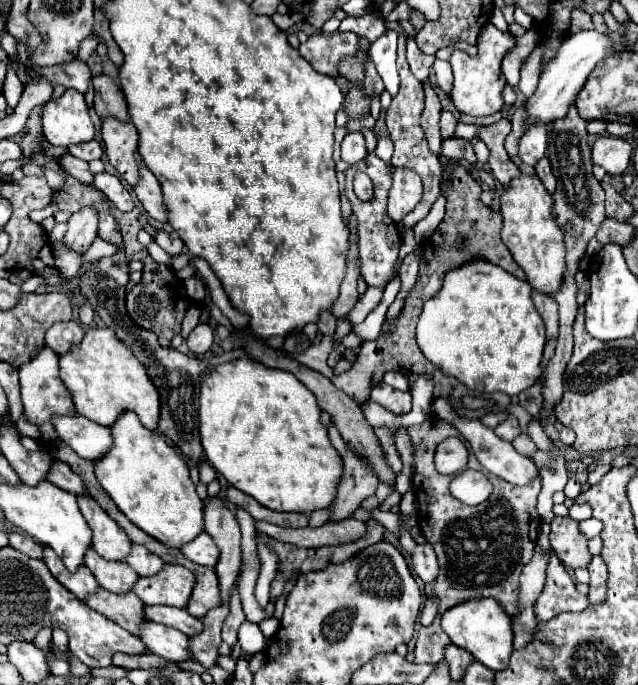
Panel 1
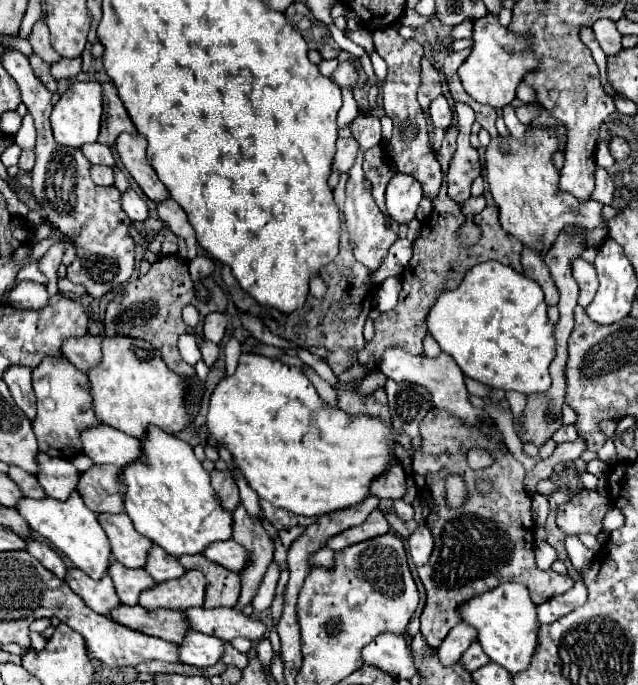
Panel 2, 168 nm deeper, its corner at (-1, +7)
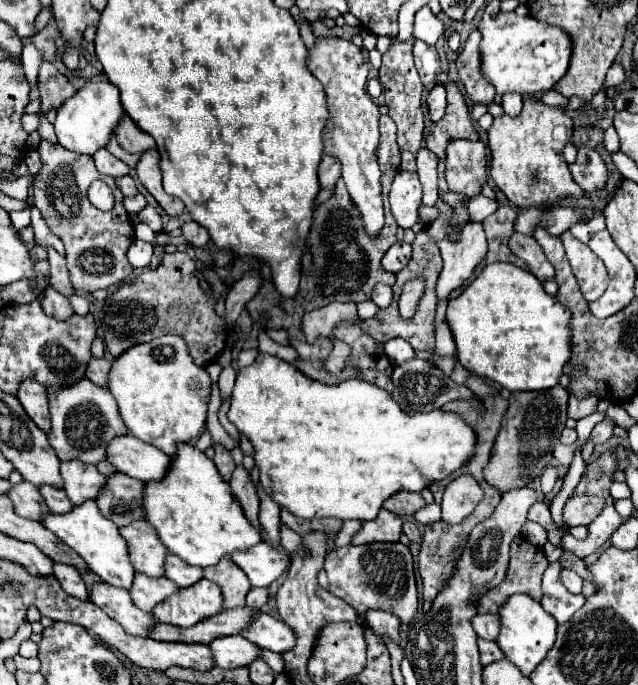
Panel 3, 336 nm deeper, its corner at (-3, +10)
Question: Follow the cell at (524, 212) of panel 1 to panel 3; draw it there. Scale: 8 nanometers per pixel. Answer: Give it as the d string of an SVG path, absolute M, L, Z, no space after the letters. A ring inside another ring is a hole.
M527 95L523 101L523 111L517 117L501 115L493 119L489 127L489 149L491 149L491 177L495 185L507 195L507 199L517 207L529 205L551 205L563 201L565 195L583 197L583 189L577 187L569 173L569 165L561 151L571 141L573 121L567 111L549 107L541 99Z

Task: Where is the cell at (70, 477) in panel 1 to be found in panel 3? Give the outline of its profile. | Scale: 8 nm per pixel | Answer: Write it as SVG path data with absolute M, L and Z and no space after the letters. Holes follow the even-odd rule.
M115 473L107 477L107 487L97 497L97 505L101 513L111 519L115 525L125 527L133 521L145 519L141 497L145 483L131 479L125 473Z

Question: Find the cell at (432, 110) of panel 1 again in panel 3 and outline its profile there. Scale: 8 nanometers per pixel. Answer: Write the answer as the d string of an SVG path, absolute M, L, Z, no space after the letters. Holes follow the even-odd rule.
M415 39L413 57L415 57L415 67L421 75L423 85L435 85L441 73L441 63L439 63L439 55L435 47L429 47L427 43Z

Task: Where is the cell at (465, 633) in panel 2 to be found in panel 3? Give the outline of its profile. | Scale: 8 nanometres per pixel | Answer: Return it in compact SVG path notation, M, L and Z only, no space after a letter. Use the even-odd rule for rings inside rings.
M481 613L473 619L473 629L477 631L479 637L483 639L491 639L495 641L497 639L497 633L499 633L499 613Z

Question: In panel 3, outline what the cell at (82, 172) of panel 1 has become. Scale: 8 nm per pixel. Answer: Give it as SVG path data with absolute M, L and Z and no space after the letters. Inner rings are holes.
M127 175L127 177L121 177L121 179L117 179L115 181L117 183L117 187L121 189L121 193L125 195L125 197L133 197L133 195L137 195L139 191L137 191L137 185L135 185L135 181Z

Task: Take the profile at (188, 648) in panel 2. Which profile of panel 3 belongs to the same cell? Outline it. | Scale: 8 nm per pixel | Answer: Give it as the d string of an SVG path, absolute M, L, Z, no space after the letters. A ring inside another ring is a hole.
M231 635L231 637L219 637L209 643L213 655L215 655L215 665L221 669L237 669L237 667L247 667L255 659L261 657L261 649L247 641L241 635Z

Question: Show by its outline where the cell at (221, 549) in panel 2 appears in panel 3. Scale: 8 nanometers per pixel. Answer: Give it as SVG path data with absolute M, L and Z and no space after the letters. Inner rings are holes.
M261 541L249 551L235 551L231 555L231 561L245 571L253 587L269 587L289 569L291 555Z

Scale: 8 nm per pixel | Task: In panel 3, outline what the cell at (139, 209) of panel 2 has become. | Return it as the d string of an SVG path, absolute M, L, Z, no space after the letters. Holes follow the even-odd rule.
M145 207L141 213L139 213L139 221L141 223L147 223L155 233L161 231L161 215L155 211L155 207Z

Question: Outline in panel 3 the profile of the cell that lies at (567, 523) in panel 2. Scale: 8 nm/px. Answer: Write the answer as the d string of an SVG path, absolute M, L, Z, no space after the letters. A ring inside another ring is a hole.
M611 449L587 465L585 475L563 507L563 521L567 527L587 527L603 511L617 467Z

